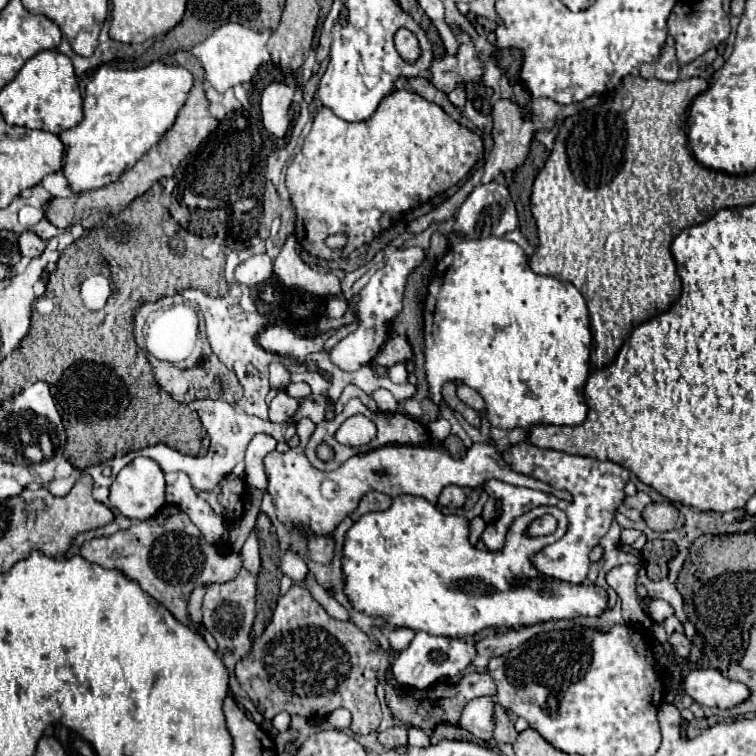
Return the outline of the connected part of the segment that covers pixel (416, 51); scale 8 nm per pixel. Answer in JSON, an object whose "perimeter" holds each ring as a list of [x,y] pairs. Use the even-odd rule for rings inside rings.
{"perimeter":[[[400,29],[394,37],[394,45],[396,45],[396,51],[404,57],[404,59],[416,59],[420,57],[420,47],[418,47],[418,41],[416,41],[416,35],[408,29]]]}

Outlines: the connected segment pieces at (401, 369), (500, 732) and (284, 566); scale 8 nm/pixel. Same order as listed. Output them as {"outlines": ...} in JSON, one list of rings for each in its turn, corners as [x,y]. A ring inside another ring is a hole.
{"outlines":[[[[402,363],[390,367],[388,377],[392,379],[392,383],[408,383],[408,371],[406,371],[406,367]]],[[[496,705],[494,707],[494,739],[498,743],[512,743],[518,733],[514,729],[514,721],[512,721],[512,715],[508,715],[508,711],[504,711],[502,705]]],[[[290,547],[290,549],[280,557],[280,571],[282,571],[284,575],[288,575],[292,581],[300,583],[300,581],[306,577],[308,567],[306,567],[304,559],[298,555],[298,551]]]]}

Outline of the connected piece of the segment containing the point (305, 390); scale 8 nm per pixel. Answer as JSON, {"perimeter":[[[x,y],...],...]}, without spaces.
{"perimeter":[[[292,383],[292,385],[287,386],[286,392],[301,401],[304,397],[311,395],[311,388],[308,383]]]}

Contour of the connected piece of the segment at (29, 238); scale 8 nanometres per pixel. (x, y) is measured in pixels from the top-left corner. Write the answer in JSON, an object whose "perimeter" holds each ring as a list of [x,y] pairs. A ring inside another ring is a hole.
{"perimeter":[[[26,231],[18,237],[18,243],[20,243],[20,253],[22,257],[28,257],[28,259],[36,259],[42,255],[42,251],[46,249],[46,243],[32,231]]]}

